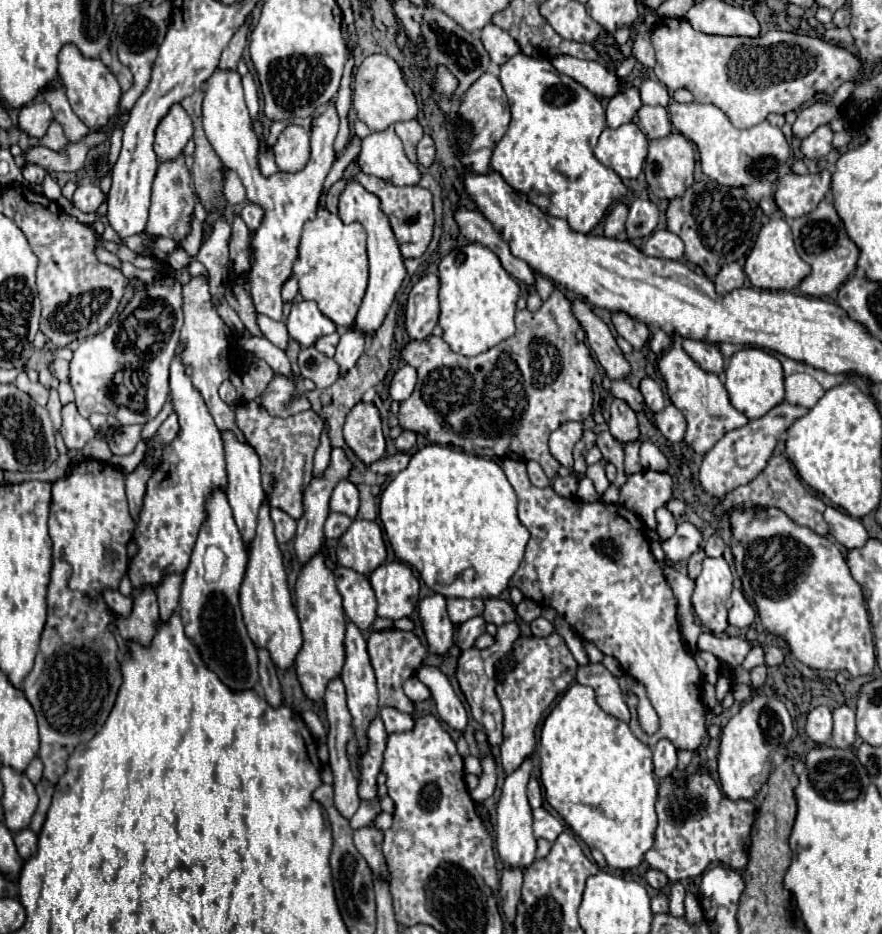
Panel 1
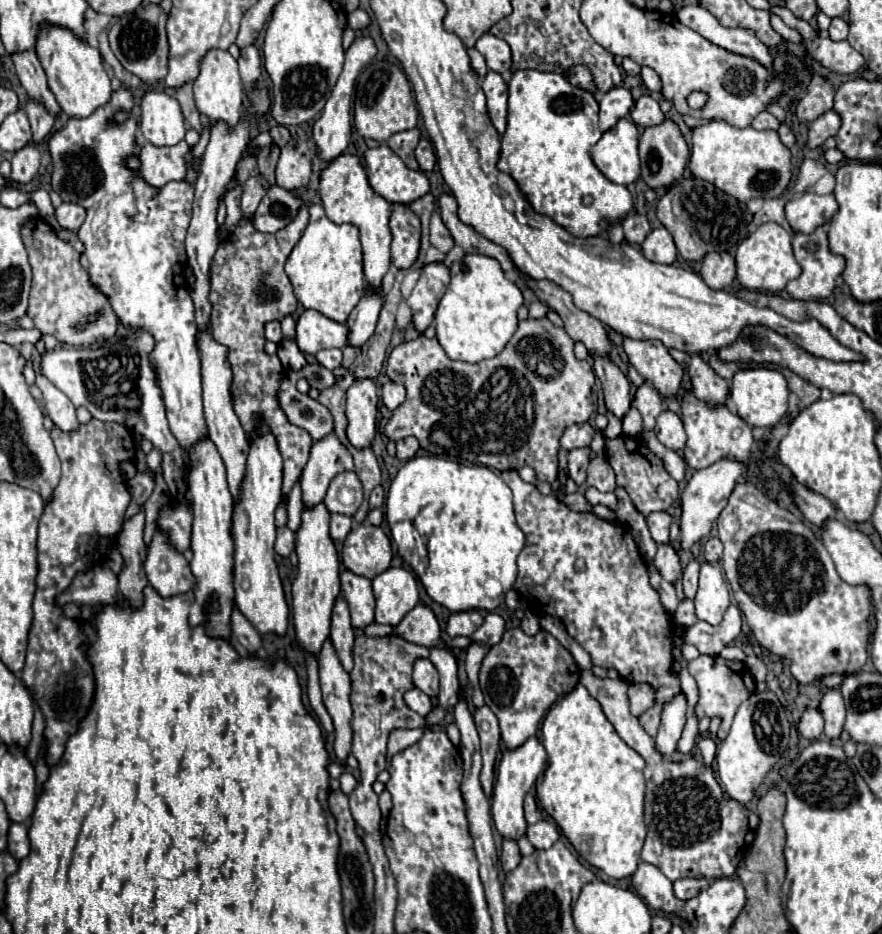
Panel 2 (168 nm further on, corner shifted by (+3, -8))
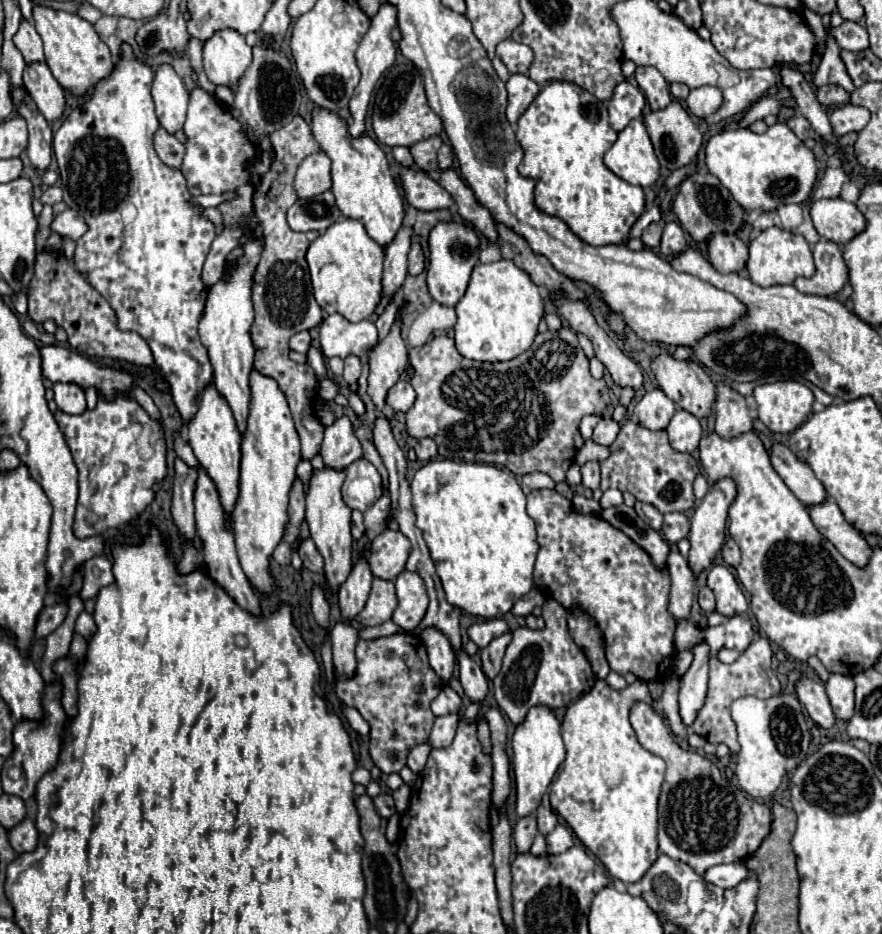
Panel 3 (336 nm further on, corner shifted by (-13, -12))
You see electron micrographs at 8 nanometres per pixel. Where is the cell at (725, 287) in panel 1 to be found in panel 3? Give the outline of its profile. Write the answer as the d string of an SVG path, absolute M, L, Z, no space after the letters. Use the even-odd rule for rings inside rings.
M714 234L708 240L708 258L718 272L740 274L748 262L748 246L734 234Z

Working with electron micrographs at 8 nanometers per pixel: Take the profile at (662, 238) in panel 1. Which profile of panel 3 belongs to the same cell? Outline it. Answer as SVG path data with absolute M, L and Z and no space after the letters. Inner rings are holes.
M668 222L664 228L664 234L662 234L660 254L666 258L674 258L674 256L682 254L686 248L688 248L688 242L686 242L684 230L676 222Z

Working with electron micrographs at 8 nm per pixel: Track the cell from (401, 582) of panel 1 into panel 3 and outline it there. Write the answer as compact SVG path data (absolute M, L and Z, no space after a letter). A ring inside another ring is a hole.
M404 570L394 584L396 584L398 608L392 614L392 622L404 628L406 632L412 632L424 618L424 612L428 608L428 594L424 580L416 572Z

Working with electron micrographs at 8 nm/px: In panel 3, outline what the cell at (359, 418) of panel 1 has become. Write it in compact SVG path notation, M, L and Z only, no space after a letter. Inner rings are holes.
M398 318L390 334L370 354L366 354L364 360L370 364L368 396L372 398L376 410L382 412L386 406L388 390L400 380L408 366L408 350L400 336Z

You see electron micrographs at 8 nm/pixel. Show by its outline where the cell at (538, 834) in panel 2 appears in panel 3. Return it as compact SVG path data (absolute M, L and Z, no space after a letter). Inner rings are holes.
M558 824L548 836L546 836L546 844L548 844L548 854L560 854L564 850L568 850L574 842L572 842L572 832Z

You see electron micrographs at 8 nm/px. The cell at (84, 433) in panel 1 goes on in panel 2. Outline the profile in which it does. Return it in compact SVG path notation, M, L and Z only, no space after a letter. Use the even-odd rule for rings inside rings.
M40 372L36 374L36 386L42 390L44 410L52 418L52 422L60 426L60 430L64 432L76 430L78 420L76 420L76 412L70 398L64 392L60 392L56 386L52 386L52 382L48 382Z

